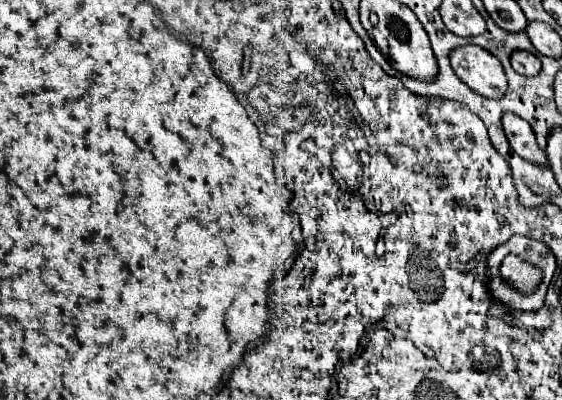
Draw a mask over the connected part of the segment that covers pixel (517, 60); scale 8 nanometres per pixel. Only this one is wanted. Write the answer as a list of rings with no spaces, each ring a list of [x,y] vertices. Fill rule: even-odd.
[[[514,52],[510,60],[512,60],[512,68],[522,76],[536,76],[542,70],[540,60],[530,52]]]

